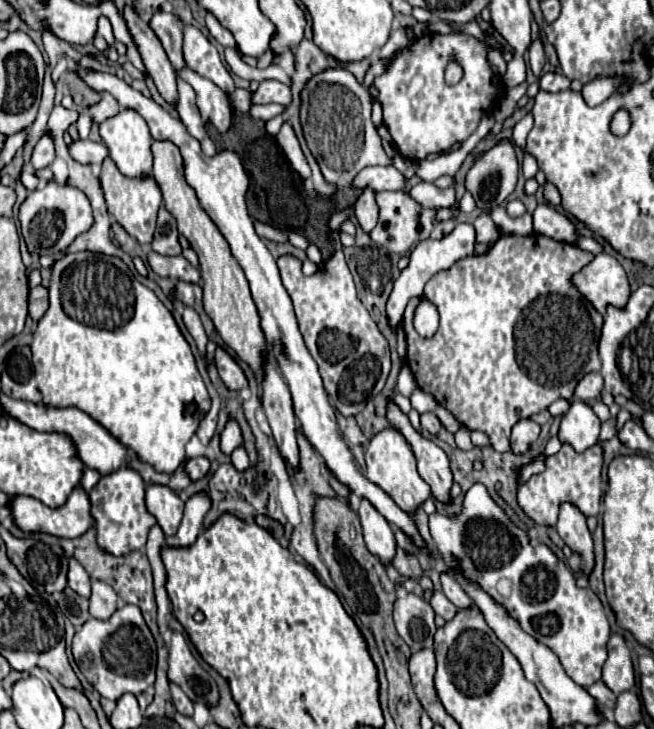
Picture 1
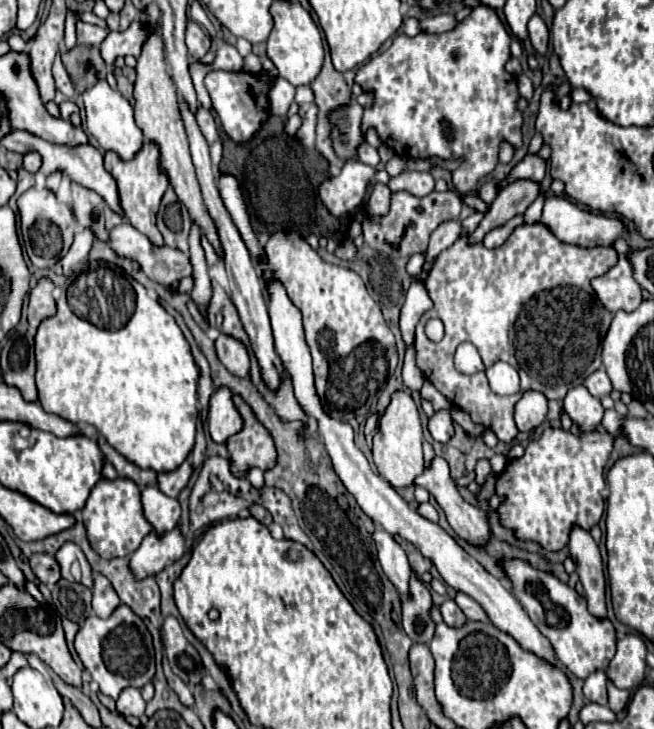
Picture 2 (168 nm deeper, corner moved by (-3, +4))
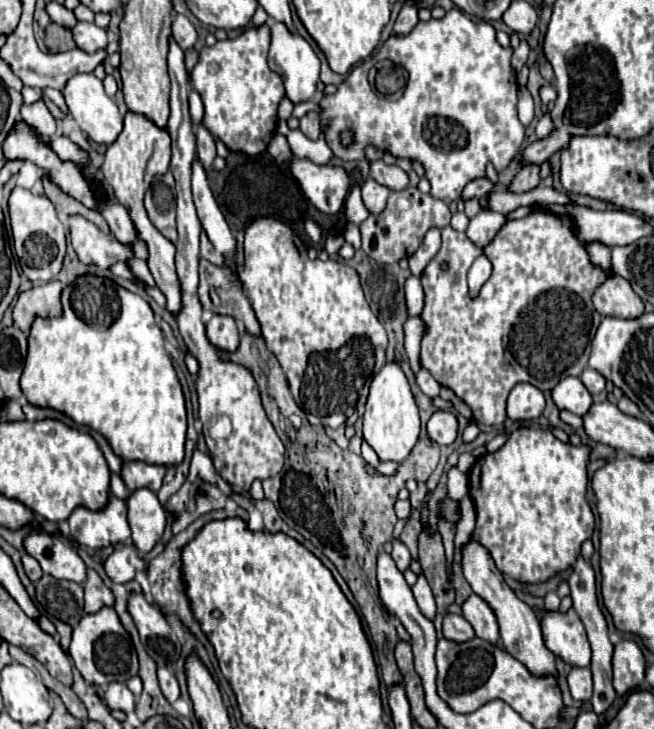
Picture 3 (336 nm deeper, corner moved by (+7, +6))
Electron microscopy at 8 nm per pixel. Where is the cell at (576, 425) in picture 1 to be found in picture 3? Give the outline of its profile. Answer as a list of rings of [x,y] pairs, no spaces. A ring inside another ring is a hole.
[[[564,377],[554,389],[552,399],[558,409],[566,409],[574,415],[588,413],[592,405],[592,395],[584,387],[584,383],[578,377]]]

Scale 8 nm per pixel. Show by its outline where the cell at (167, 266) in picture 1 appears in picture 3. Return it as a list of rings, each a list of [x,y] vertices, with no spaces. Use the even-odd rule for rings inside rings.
[[[70,215],[68,229],[72,247],[84,265],[108,269],[112,263],[126,261],[132,257],[132,249],[128,245],[110,241],[106,233],[102,233],[94,223],[84,219],[82,215]]]

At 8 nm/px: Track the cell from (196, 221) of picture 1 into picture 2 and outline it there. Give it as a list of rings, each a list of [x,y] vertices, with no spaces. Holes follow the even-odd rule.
[[[154,33],[146,39],[142,55],[138,57],[138,63],[136,63],[136,73],[138,73],[136,85],[134,85],[136,125],[142,129],[144,139],[154,143],[160,149],[160,169],[168,175],[170,187],[176,191],[178,199],[186,205],[192,223],[198,225],[200,233],[210,241],[218,259],[222,261],[224,249],[222,249],[222,243],[218,237],[218,227],[216,227],[216,221],[210,217],[208,207],[204,205],[204,199],[202,199],[202,191],[200,191],[196,171],[194,171],[192,159],[190,159],[190,151],[188,151],[186,131],[184,131],[180,115],[178,115],[178,93],[176,93],[176,87],[168,75],[164,51],[162,51],[162,37],[158,33]]]

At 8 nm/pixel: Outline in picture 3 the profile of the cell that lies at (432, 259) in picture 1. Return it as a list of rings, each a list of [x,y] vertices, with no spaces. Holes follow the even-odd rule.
[[[524,165],[518,175],[514,177],[510,191],[514,193],[526,193],[530,189],[534,189],[540,183],[540,165]]]

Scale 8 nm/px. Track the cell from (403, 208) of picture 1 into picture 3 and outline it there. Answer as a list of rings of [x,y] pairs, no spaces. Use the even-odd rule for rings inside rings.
[[[406,187],[404,191],[392,191],[388,197],[388,205],[382,213],[370,215],[362,225],[362,249],[380,263],[398,263],[402,257],[410,257],[418,245],[422,243],[424,235],[432,227],[446,227],[450,225],[450,209],[444,201],[434,199],[432,195],[420,193],[416,187]]]

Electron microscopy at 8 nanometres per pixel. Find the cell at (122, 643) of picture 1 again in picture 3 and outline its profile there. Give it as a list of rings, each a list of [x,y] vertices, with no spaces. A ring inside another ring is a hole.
[[[104,607],[98,613],[84,615],[78,623],[78,627],[72,633],[72,643],[68,653],[72,655],[76,669],[80,675],[94,685],[106,687],[108,683],[120,681],[126,683],[130,677],[138,675],[138,657],[132,647],[130,635],[120,625],[120,619],[116,617],[116,611],[112,607]]]

